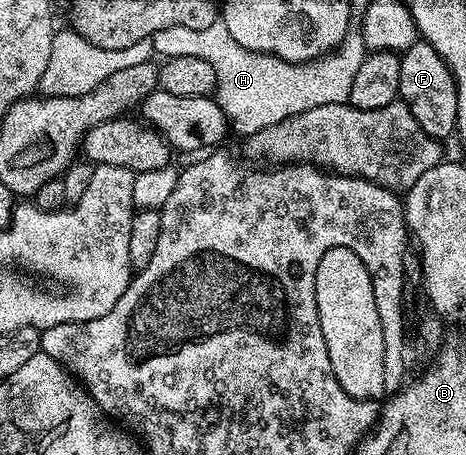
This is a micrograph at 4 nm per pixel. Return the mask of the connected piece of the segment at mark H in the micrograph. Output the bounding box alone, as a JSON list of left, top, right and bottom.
[195,21,367,137]

